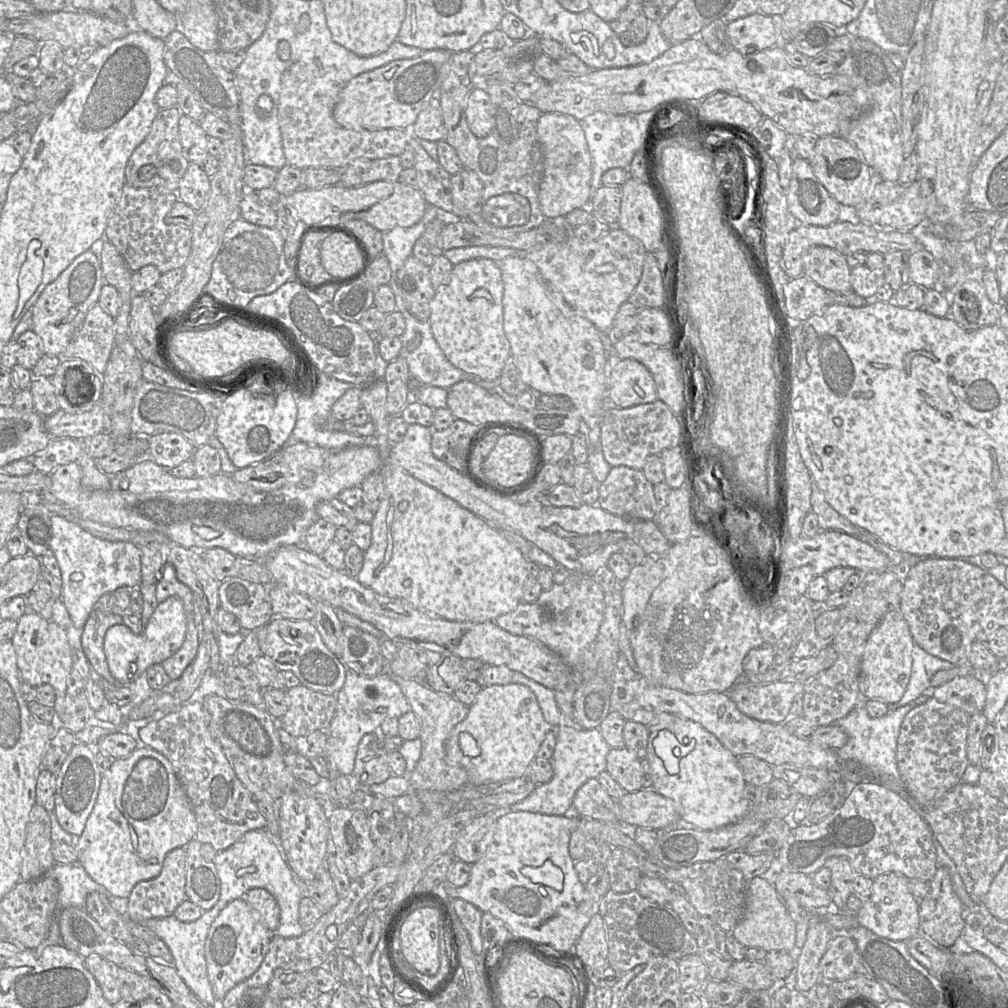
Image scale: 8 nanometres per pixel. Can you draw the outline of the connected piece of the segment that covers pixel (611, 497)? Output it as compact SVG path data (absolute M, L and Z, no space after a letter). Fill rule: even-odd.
M614 466L600 483L598 506L627 519L655 520L658 505L653 488L642 470Z

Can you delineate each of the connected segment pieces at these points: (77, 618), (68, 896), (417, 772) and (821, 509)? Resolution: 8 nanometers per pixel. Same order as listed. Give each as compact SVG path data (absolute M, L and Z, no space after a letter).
M50 515L50 550L61 571L61 599L72 621L72 633L84 627L101 596L123 586L141 584L141 551L132 542L109 541L93 536L79 525L58 515Z
M54 863L48 875L59 883L58 911L67 907L84 908L89 893L94 891L106 893L106 890L96 883L79 863Z
M392 674L392 679L399 685L407 698L410 710L421 721L419 739L422 744L421 756L414 770L408 775L411 790L456 791L468 784L465 769L451 765L446 761L445 742L452 729L468 715L469 707L453 694L437 692L418 679L405 679Z
M813 483L811 493L812 511L816 514L820 530L838 530L854 537L860 537L860 528L840 515L825 499L821 489Z

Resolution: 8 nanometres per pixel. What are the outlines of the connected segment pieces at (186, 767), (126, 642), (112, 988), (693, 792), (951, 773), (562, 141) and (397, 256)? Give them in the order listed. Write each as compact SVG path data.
M196 699L168 715L152 718L138 733L142 745L161 753L170 762L196 818L198 829L195 839L200 843L210 844L218 852L231 846L247 831L266 830L266 820L248 790L237 778L220 745L212 737L211 716L203 707L201 700Z
M172 596L158 603L142 633L133 633L126 625L116 624L105 633L104 652L112 676L123 684L129 684L153 664L161 664L171 657L184 642L187 619L182 600Z
M91 954L84 958L84 963L88 971L96 979L104 997L112 1005L120 1002L122 998L119 989L119 966L98 954Z
M661 713L647 725L649 738L647 760L652 769L653 790L670 799L680 819L701 830L714 830L737 822L745 817L750 801L744 797L745 781L737 757L700 724L672 713Z
M933 696L904 718L897 740L897 768L907 792L921 807L930 807L961 779L969 765L967 733L970 716L963 710L937 701Z
M543 113L536 122L537 139L543 154L543 174L538 191L540 208L546 219L560 220L590 201L591 156L580 121L559 113Z
M429 205L426 208L426 211L424 213L424 216L422 217L422 219L415 225L411 226L411 227L395 227L391 230L382 232L382 240L383 240L383 254L387 257L389 264L390 264L390 268L393 274L396 274L397 271L403 266L404 262L407 260L407 258L409 256L412 255L412 250L413 250L413 246L415 244L415 242L417 241L417 239L422 235L422 233L425 231L425 229L427 228L427 226L435 219L444 219L445 221L445 225L450 222L451 220L453 220L453 218L463 218L463 217L456 217L454 216L452 213L447 213L446 211L437 208L433 205Z

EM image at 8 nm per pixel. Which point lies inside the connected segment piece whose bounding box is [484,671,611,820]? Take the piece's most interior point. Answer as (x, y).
(580, 754)

